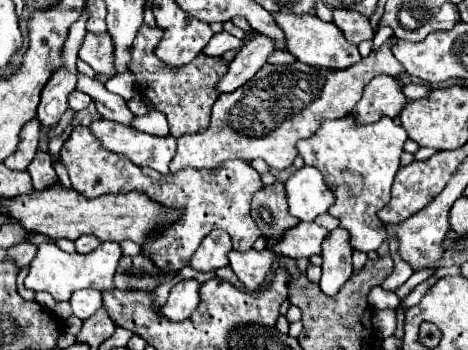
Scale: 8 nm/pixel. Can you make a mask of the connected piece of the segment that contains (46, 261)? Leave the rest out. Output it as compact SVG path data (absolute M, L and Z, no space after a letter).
M41 242L37 246L37 254L29 264L29 274L25 278L25 288L31 288L35 292L43 290L49 292L55 300L69 300L71 294L79 288L97 288L97 290L107 290L113 288L113 274L119 266L121 258L121 248L117 242L103 242L97 246L97 250L89 254L67 254L61 248L55 246L55 242Z

